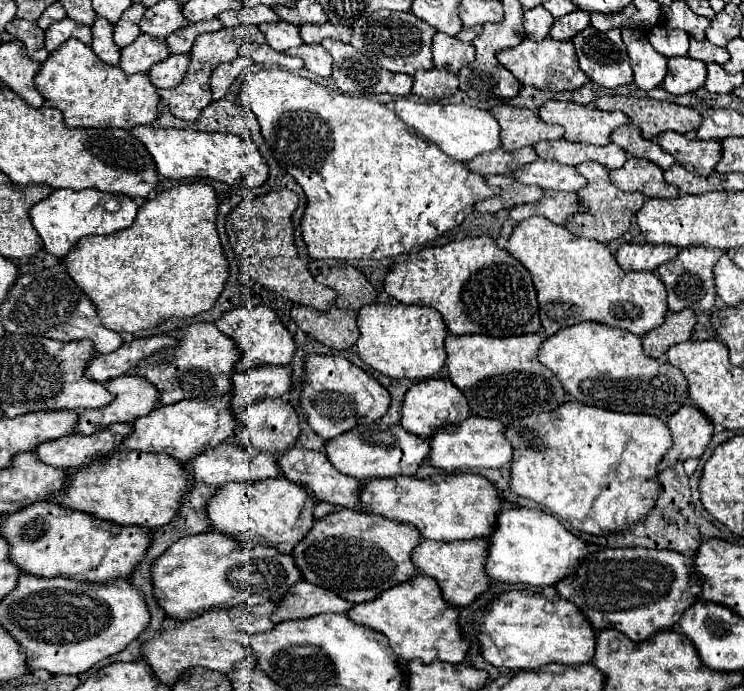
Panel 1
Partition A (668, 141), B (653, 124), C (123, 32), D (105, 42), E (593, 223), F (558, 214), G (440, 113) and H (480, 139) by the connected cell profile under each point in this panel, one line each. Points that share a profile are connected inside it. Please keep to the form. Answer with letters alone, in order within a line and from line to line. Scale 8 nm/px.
A
B
C
D
E
F
G H

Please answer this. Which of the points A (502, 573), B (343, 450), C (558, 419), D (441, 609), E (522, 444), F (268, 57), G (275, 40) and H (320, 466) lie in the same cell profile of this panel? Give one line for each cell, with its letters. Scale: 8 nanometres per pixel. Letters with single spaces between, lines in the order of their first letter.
A
B
C E
D
F
G
H

